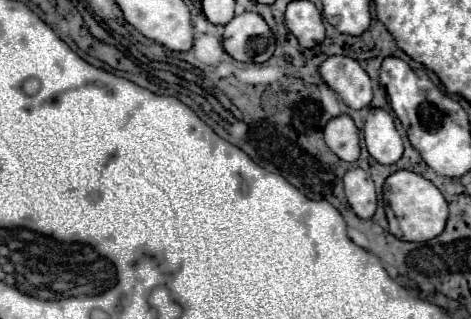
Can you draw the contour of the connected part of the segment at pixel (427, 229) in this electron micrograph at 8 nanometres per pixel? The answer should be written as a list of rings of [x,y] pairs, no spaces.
[[[398,170],[390,174],[384,182],[384,210],[390,224],[390,232],[406,242],[426,242],[436,238],[448,220],[448,202],[444,200],[442,192],[410,170]]]

